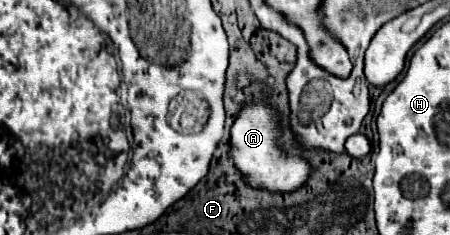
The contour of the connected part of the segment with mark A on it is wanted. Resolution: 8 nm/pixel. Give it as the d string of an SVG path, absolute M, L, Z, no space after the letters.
M248 103L232 125L230 157L234 159L236 167L246 175L244 179L252 187L288 193L288 191L294 191L306 183L306 179L310 175L310 165L300 155L296 155L296 157L282 155L282 151L276 147L276 137L280 135L276 121L278 121L278 111L270 103L266 103L266 105L264 103L260 103L260 105Z

